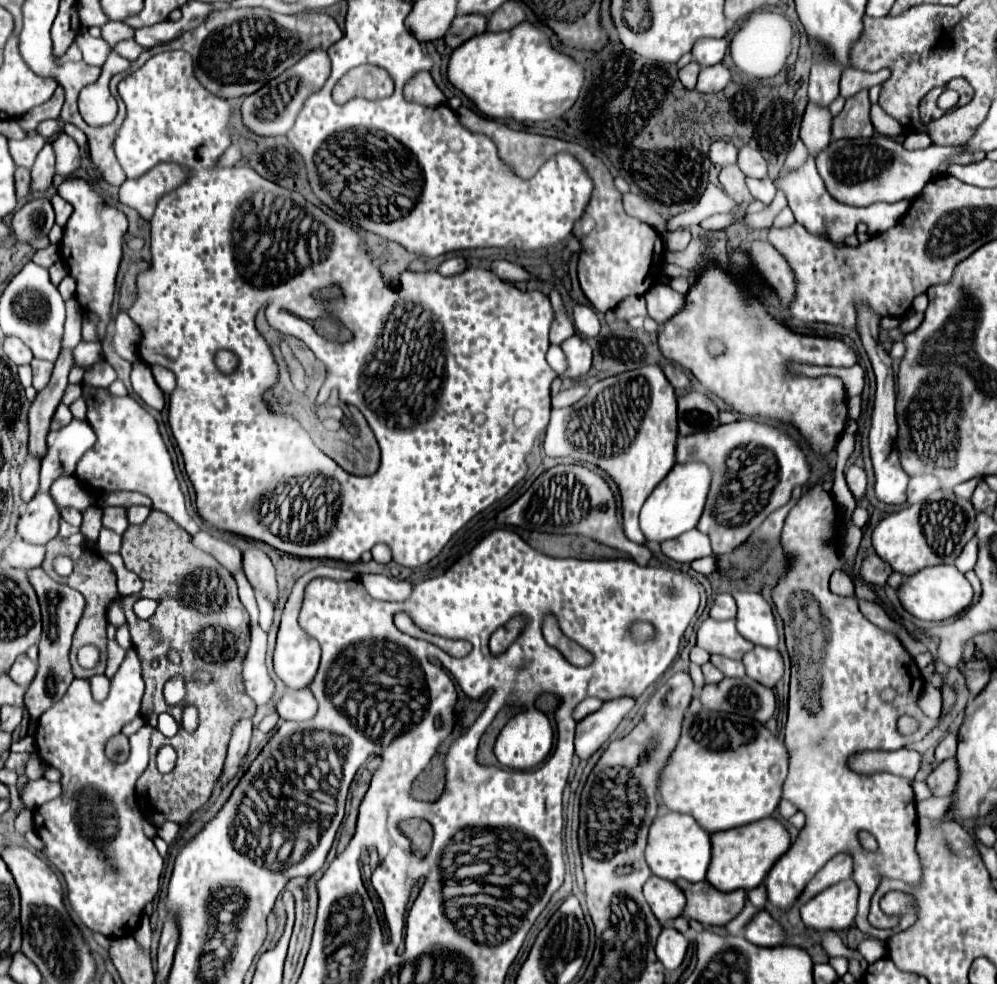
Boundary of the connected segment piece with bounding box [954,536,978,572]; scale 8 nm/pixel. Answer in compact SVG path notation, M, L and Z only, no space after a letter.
M974 536L974 538L966 544L966 548L962 550L962 554L956 558L956 562L954 562L954 566L956 566L960 572L968 572L968 570L974 568L974 564L976 564L976 548L978 548L978 538Z

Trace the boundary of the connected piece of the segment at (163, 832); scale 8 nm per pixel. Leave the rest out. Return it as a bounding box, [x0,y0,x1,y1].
[158,822,180,844]

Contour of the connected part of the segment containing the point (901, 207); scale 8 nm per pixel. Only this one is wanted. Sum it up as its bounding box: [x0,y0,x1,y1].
[774,156,910,246]

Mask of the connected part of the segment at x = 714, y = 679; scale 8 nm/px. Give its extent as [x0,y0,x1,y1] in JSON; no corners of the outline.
[702,662,724,684]

